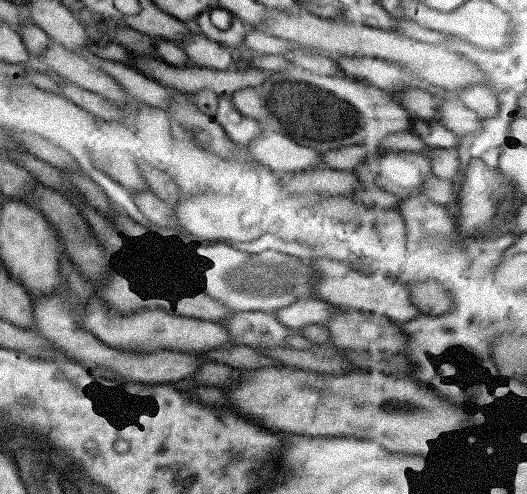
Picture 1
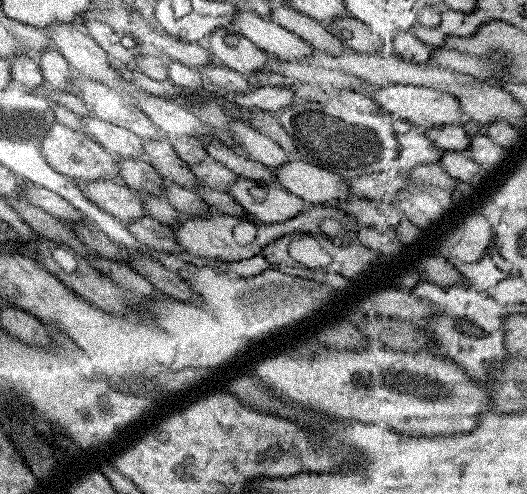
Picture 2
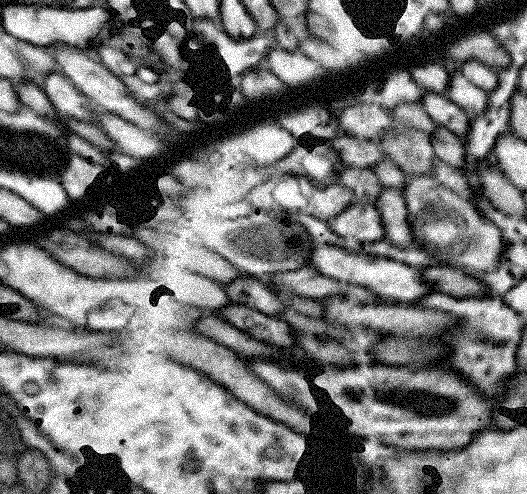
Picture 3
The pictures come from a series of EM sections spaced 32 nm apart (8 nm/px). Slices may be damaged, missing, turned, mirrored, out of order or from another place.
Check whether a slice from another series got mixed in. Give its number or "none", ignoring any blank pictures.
none

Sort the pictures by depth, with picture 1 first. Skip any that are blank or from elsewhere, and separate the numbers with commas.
1, 2, 3

